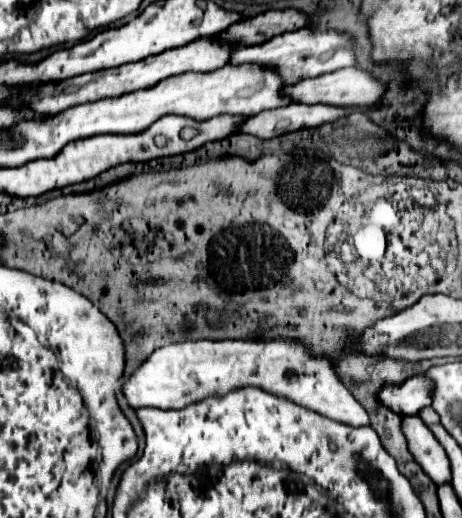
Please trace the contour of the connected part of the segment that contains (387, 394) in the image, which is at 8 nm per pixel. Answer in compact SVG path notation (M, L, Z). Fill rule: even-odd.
M420 374L404 380L398 386L384 384L380 388L378 398L380 398L380 404L388 406L392 412L400 416L410 416L410 414L418 414L420 408L430 406L432 402L430 392L432 392L432 382L428 382L428 378Z

